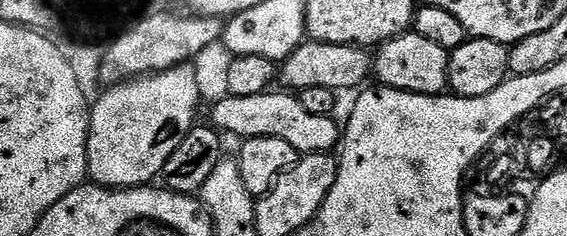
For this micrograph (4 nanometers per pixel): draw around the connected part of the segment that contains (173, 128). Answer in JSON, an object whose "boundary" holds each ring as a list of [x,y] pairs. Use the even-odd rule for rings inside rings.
{"boundary":[[[191,64],[103,90],[88,118],[88,177],[105,189],[144,187],[163,174],[166,159],[178,151],[182,139],[197,124],[200,81]]]}

